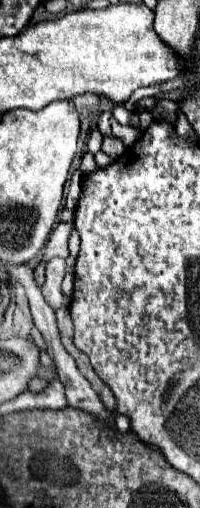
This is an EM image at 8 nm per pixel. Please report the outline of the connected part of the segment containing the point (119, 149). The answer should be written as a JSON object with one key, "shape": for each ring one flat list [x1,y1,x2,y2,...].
{"shape":[[106,137,106,139,104,139,104,143,102,143,102,151,104,151,104,153,108,153,110,157,118,159,118,157,120,157,120,155,126,151,126,147,122,145,122,141,120,141,120,139]]}

